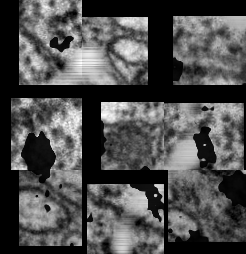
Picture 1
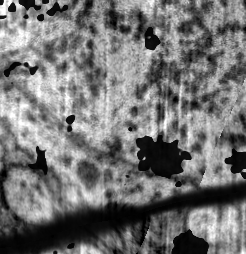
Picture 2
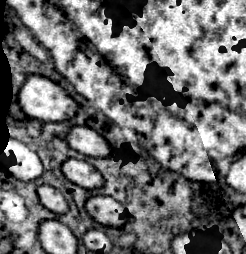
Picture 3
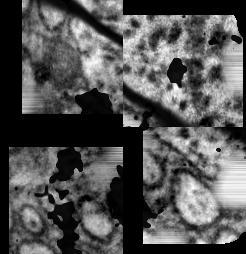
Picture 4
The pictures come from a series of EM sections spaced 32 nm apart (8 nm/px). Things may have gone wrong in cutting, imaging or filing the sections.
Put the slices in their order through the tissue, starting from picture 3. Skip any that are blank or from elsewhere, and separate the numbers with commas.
3, 4, 1, 2

